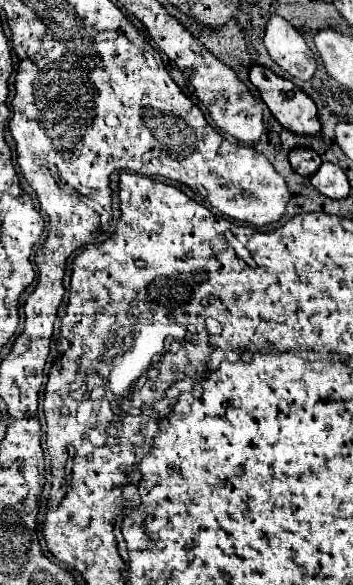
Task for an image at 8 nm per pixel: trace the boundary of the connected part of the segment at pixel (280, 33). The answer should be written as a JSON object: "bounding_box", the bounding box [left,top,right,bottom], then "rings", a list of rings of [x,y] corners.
{"bounding_box":[264,16,316,80],"rings":[[[272,16],[266,24],[264,46],[272,60],[290,76],[310,80],[316,70],[316,60],[302,34],[282,16]]]}

